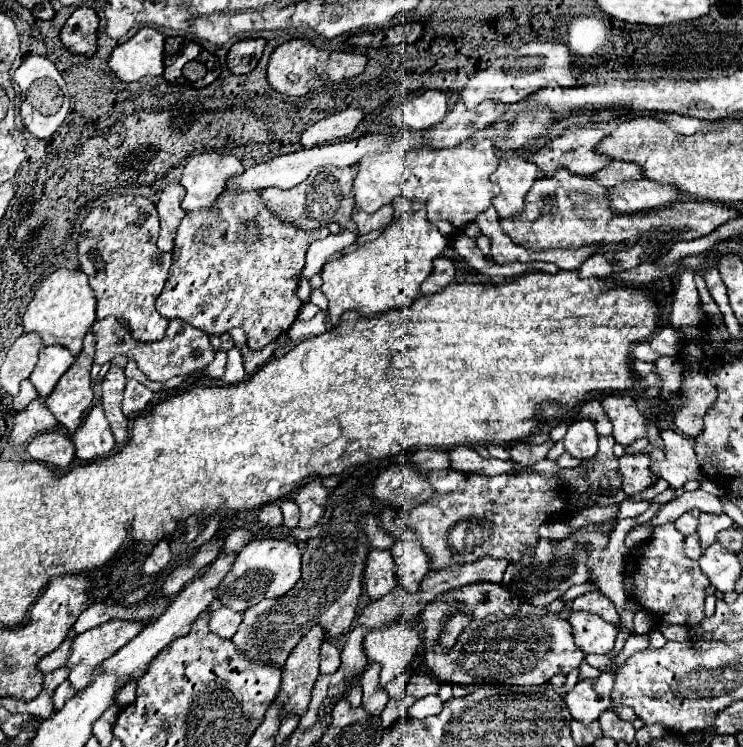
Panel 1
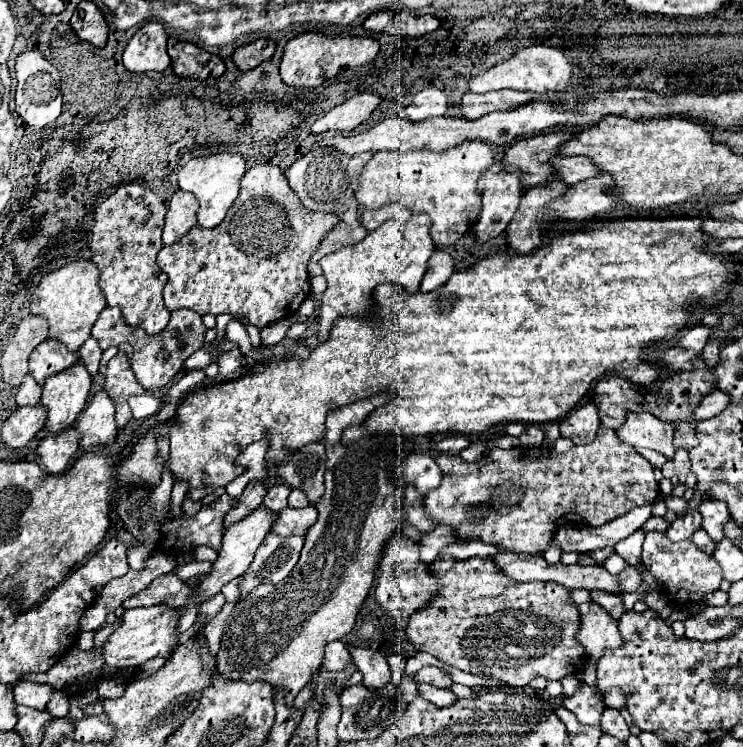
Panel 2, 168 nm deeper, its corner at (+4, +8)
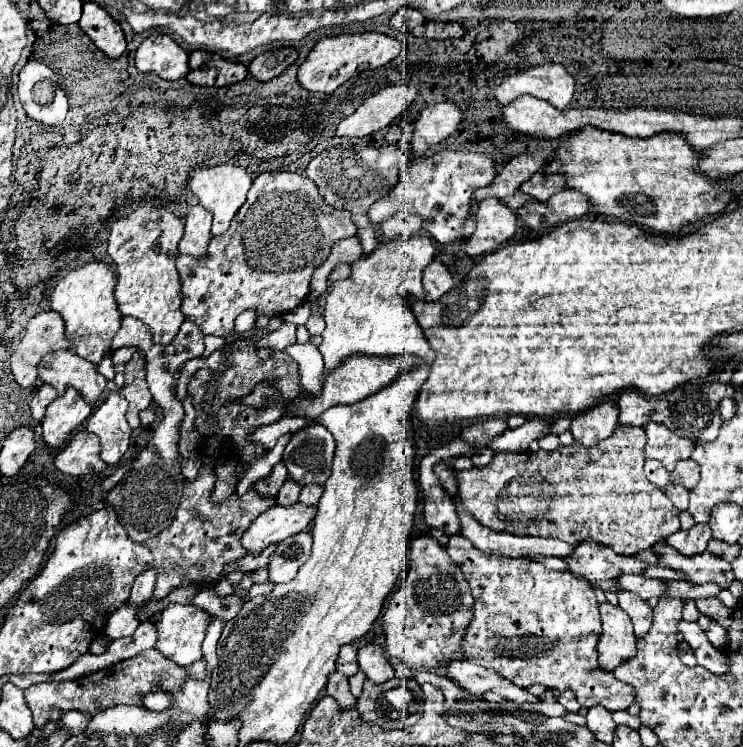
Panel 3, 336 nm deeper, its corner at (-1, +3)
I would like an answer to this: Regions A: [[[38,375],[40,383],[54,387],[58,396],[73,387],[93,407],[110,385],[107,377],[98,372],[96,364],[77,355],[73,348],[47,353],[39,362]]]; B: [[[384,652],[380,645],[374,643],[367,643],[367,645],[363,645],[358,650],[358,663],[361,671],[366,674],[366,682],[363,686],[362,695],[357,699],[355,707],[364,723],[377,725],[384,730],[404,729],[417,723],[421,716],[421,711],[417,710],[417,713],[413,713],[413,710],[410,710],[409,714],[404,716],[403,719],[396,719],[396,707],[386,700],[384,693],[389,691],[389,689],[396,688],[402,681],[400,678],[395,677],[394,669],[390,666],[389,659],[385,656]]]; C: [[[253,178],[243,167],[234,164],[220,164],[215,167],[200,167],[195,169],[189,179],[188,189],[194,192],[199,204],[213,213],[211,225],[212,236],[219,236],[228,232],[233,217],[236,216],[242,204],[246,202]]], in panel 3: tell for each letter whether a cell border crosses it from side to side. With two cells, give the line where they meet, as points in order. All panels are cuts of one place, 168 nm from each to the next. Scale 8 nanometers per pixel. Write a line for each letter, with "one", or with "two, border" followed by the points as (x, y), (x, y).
A: one
B: two, border (394, 676), (380, 683), (366, 678)
C: one

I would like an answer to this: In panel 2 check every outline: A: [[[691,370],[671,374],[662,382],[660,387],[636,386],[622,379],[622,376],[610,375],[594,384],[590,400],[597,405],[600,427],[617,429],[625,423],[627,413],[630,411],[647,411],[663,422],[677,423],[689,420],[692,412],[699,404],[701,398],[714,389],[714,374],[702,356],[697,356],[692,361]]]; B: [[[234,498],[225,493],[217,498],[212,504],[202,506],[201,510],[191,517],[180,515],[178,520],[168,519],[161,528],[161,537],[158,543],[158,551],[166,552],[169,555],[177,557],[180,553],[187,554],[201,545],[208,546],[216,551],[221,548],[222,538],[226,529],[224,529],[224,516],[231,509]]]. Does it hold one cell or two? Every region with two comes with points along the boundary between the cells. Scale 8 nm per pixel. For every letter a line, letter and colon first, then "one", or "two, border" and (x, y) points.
A: one
B: one

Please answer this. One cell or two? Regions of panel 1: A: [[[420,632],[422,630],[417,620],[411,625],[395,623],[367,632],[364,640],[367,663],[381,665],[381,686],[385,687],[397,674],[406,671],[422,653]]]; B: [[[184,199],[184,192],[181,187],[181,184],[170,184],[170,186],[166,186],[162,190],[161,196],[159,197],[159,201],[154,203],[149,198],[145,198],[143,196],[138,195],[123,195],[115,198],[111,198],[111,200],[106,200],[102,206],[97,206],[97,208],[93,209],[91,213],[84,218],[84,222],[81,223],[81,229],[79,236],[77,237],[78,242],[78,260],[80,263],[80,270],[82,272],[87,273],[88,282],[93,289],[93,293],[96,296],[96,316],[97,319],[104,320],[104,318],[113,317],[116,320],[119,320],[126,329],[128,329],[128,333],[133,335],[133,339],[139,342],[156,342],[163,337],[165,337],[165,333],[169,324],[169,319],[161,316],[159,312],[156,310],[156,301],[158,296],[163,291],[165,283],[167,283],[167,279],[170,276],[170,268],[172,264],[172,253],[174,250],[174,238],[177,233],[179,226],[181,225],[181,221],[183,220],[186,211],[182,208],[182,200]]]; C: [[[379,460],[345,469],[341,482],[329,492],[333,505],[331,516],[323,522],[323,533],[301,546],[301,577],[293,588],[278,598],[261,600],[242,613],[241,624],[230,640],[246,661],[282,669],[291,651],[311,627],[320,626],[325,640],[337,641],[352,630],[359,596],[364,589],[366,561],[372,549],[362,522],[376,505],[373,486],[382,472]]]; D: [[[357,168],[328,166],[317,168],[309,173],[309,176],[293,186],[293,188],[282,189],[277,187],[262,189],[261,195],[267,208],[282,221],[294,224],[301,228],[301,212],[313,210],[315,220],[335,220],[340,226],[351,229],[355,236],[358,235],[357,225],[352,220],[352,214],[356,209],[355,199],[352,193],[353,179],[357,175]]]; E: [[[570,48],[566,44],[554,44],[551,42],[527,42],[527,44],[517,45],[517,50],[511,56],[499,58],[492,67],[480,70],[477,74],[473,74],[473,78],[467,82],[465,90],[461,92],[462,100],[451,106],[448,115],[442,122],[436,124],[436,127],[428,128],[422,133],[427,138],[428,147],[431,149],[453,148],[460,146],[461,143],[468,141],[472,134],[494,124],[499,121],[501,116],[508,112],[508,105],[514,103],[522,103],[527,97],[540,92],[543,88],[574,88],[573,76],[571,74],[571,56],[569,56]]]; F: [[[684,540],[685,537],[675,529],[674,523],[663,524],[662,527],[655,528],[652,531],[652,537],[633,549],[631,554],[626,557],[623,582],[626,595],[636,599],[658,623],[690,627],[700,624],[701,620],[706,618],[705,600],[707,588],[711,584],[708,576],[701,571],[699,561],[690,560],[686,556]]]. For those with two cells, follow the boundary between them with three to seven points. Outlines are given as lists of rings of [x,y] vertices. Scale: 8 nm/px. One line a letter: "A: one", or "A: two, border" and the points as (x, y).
A: one
B: two, border (156, 203), (160, 228), (155, 242), (162, 251), (171, 253)
C: one
D: one
E: two, border (462, 101), (468, 108), (474, 108), (485, 99), (500, 100), (508, 104)
F: one

